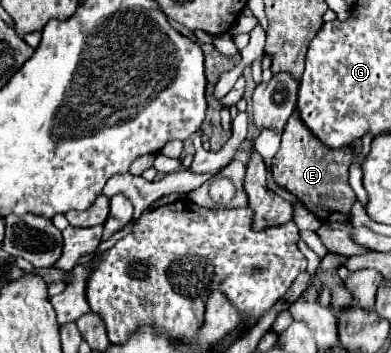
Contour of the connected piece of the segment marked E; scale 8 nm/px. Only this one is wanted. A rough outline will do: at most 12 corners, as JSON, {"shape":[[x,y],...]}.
{"shape":[[293,114],[273,178],[321,222],[349,222],[351,150],[325,150]]}

